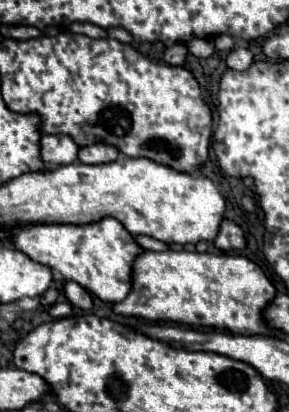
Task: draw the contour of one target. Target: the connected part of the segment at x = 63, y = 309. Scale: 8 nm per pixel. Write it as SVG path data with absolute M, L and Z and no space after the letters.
M57 302L49 308L48 312L53 318L62 318L71 316L73 308L69 302Z

